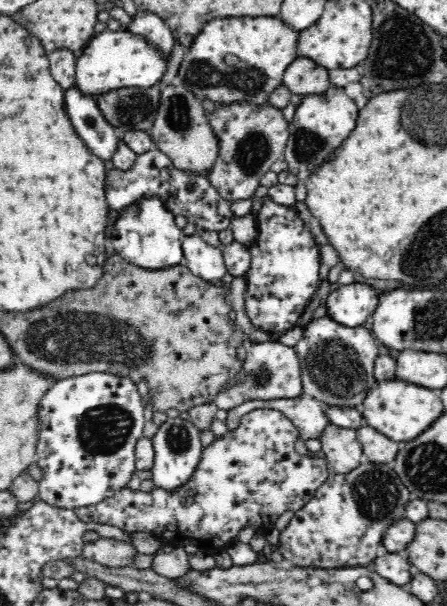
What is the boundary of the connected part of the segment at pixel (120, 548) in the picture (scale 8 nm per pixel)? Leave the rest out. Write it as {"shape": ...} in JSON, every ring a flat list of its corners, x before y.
{"shape":[[101,536,93,542,86,542,82,555,107,567,127,567,134,566,139,552,131,540,121,541,117,537]]}

